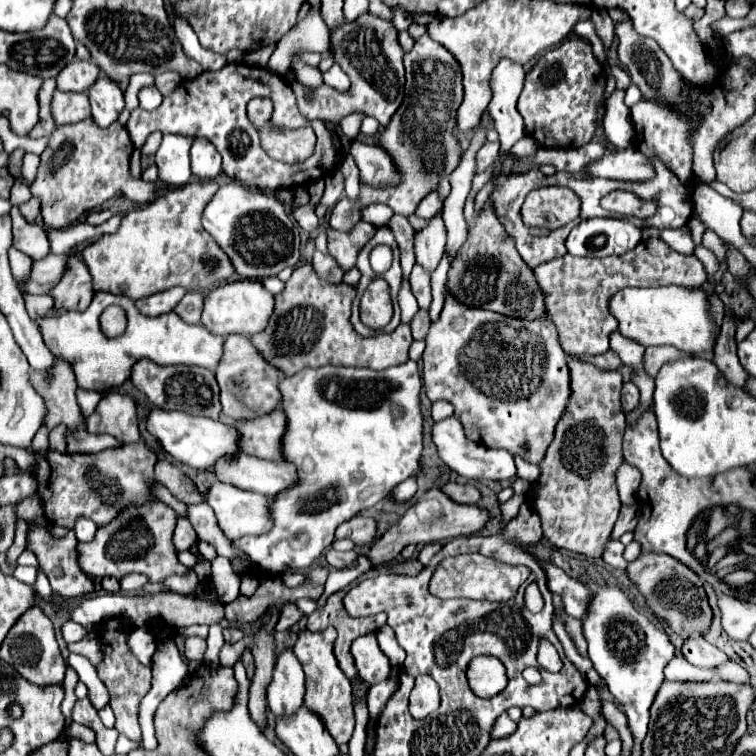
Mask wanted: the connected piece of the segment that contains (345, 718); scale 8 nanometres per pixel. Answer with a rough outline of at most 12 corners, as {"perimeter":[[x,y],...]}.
{"perimeter":[[334,627],[300,631],[304,705],[337,745],[355,727],[350,681],[334,657]]}

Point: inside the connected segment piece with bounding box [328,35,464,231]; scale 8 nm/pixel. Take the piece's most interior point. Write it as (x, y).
(421, 140)

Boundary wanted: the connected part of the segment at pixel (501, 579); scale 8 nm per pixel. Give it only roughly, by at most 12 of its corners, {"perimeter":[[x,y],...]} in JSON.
{"perimeter":[[484,555],[444,559],[430,593],[508,601],[528,579],[522,565]]}

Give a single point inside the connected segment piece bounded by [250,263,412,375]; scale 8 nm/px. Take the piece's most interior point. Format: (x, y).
(310, 327)

